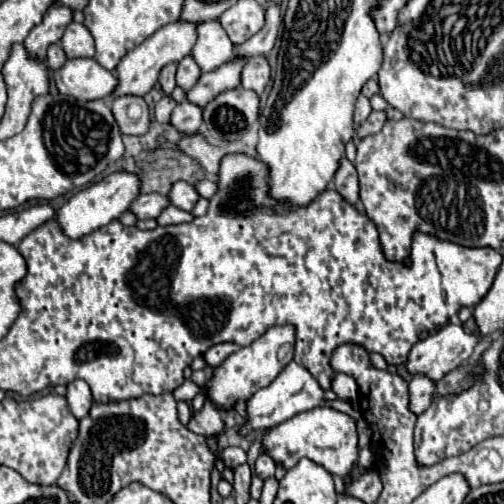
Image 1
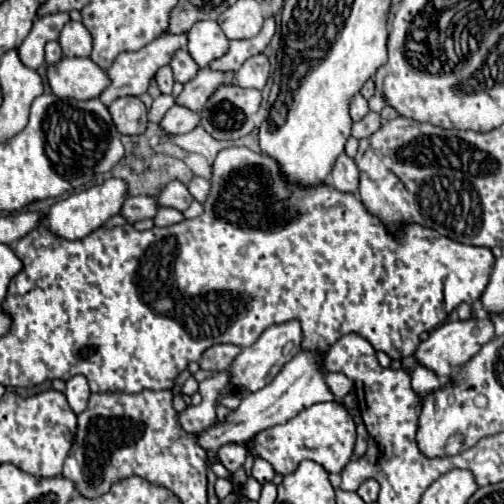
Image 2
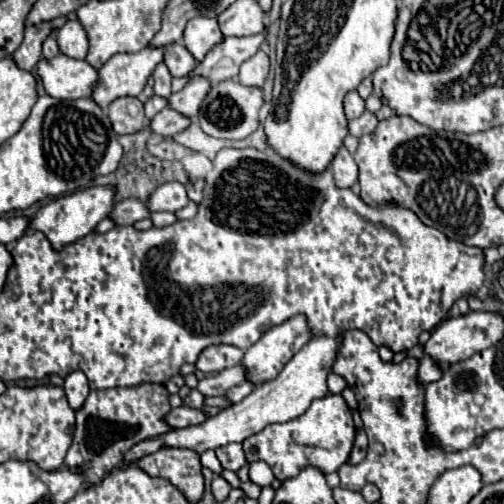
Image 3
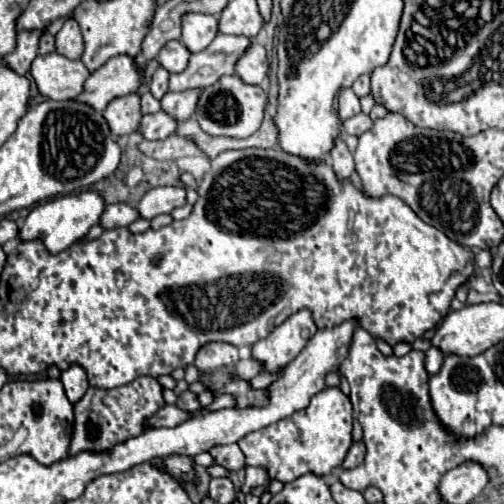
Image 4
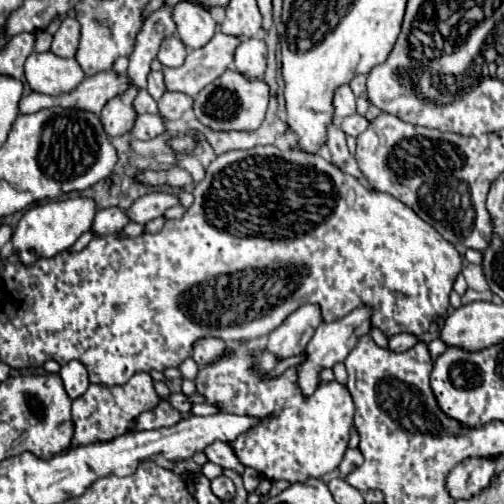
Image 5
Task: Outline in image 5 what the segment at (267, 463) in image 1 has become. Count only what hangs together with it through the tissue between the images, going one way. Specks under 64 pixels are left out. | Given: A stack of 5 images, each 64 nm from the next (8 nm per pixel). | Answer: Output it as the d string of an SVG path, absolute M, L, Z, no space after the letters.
M246 468L246 470L244 470L244 474L242 474L242 478L244 478L244 488L246 488L248 492L252 492L252 490L260 484L262 474L260 474L260 472L256 472L254 468Z

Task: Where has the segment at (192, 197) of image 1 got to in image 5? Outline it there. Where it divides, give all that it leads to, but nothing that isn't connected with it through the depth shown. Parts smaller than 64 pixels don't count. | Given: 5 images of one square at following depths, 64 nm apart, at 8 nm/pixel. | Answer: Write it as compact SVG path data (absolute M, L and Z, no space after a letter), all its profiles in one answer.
M148 192L146 196L138 198L130 208L128 208L128 216L132 222L140 222L146 224L158 216L162 216L168 208L176 206L180 200L178 196L170 194L170 192Z

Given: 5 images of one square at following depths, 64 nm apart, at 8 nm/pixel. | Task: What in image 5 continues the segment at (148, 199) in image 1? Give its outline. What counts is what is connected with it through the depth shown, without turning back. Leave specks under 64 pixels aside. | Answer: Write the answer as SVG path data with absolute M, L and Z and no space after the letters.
M104 208L104 210L98 210L94 224L92 224L92 230L98 236L106 236L106 234L122 230L128 222L130 222L128 214L122 208Z

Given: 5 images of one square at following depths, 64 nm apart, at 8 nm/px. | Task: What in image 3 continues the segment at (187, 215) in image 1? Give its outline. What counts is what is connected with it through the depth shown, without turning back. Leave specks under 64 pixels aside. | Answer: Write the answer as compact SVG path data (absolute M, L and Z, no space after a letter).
M154 212L150 218L152 218L154 226L158 226L158 228L162 228L162 226L168 226L168 224L174 224L174 222L178 220L174 212Z

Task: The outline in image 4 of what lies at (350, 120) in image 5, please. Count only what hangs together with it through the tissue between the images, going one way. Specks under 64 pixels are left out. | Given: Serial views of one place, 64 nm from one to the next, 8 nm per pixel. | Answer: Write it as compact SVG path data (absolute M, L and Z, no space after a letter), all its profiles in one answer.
M356 114L348 120L344 120L344 132L352 134L352 136L360 136L364 132L368 132L368 128L372 128L372 118L368 114Z

